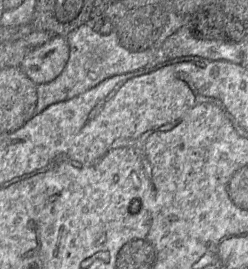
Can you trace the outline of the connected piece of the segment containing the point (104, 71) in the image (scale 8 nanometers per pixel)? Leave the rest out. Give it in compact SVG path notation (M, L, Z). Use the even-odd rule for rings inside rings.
M91 24L80 26L65 38L70 48L68 62L58 77L36 86L36 114L41 113L52 104L76 97L110 77L135 72L150 65L170 60L161 58L160 51L154 49L130 52L120 44L115 31L110 34L100 34L92 28Z

